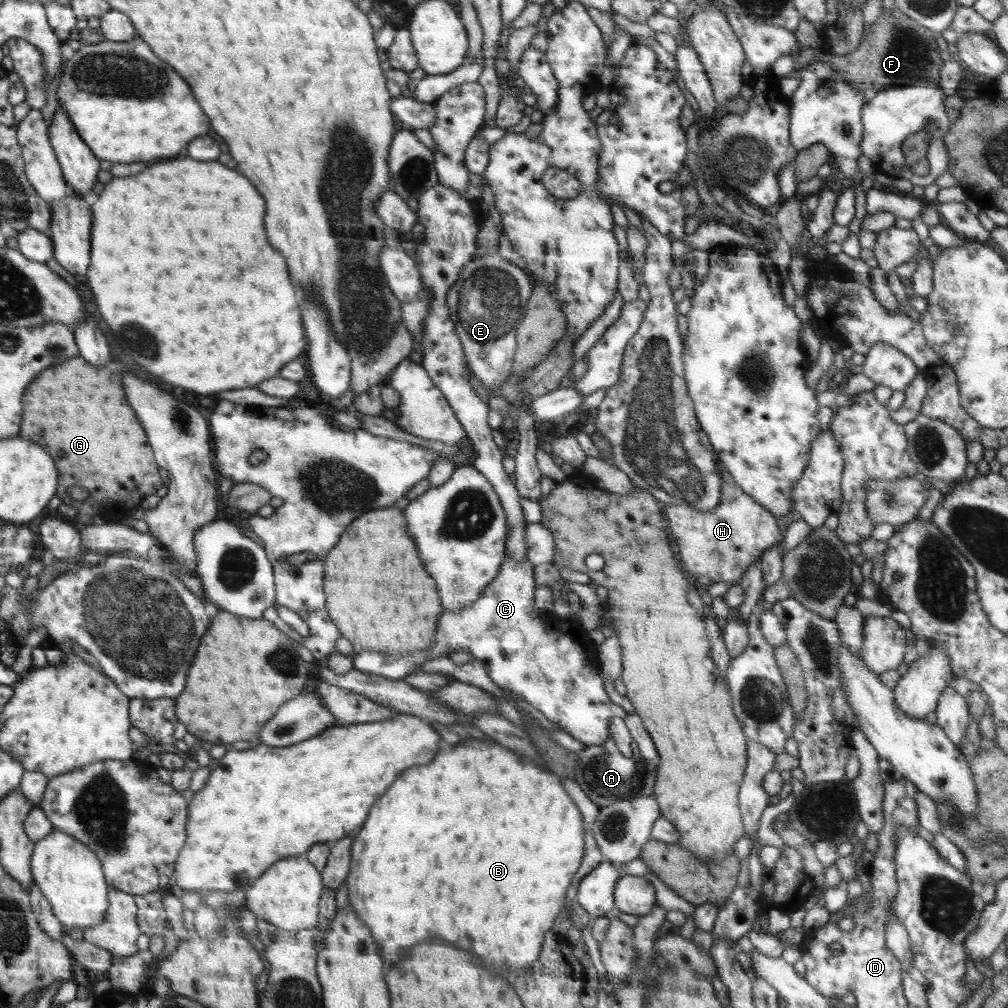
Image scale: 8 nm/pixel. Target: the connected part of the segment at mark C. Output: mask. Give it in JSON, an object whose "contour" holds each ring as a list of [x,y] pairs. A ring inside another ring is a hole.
{"contour":[[[509,556],[503,559],[499,574],[488,584],[483,595],[462,610],[449,610],[439,616],[438,631],[435,642],[427,650],[413,654],[384,654],[375,650],[367,650],[352,655],[353,668],[370,674],[380,674],[392,679],[403,679],[414,672],[424,663],[448,655],[451,651],[468,650],[476,660],[482,661],[492,682],[505,691],[522,698],[537,708],[550,722],[554,722],[585,745],[598,746],[608,739],[608,722],[610,718],[624,718],[628,713],[622,707],[612,703],[604,690],[603,680],[599,675],[600,668],[597,660],[598,645],[589,638],[589,632],[576,619],[560,619],[557,614],[544,614],[548,620],[548,628],[544,622],[536,620],[532,614],[534,602],[534,572],[530,560],[512,560]]]}

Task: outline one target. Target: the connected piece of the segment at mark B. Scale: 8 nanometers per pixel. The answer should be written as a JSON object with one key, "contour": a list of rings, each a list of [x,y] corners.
{"contour":[[[468,740],[456,746],[445,746],[448,750],[442,750],[432,764],[404,771],[404,774],[392,783],[388,796],[384,796],[384,800],[380,800],[380,804],[372,808],[368,824],[363,824],[357,833],[351,852],[350,874],[345,880],[350,906],[371,929],[372,935],[378,941],[379,952],[390,964],[404,960],[412,946],[440,938],[448,940],[450,944],[456,944],[456,948],[468,948],[468,952],[484,956],[484,964],[488,964],[488,968],[492,970],[504,970],[504,966],[508,970],[529,970],[531,964],[539,958],[547,932],[565,906],[566,889],[571,886],[571,880],[583,860],[585,830],[582,826],[582,816],[564,790],[560,782],[561,777],[544,765],[536,764],[534,760],[528,760],[526,756],[520,756],[519,753],[503,748],[503,745],[492,740]]]}

